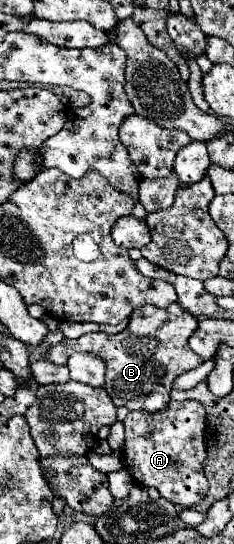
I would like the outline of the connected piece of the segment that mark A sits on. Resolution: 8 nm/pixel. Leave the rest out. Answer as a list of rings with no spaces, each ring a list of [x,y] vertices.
[[[170,400],[160,412],[130,412],[124,420],[124,464],[136,482],[152,486],[172,504],[194,506],[208,492],[204,476],[206,460],[206,410],[198,400]]]

